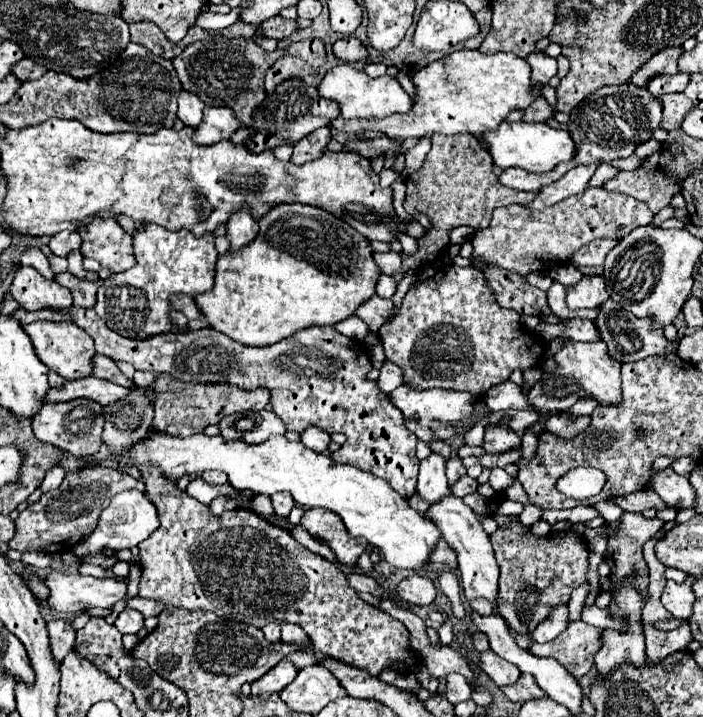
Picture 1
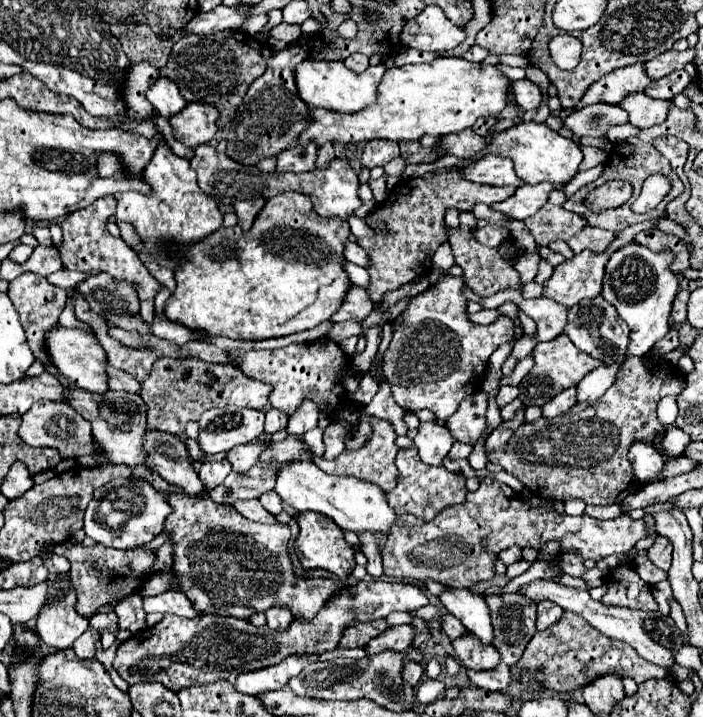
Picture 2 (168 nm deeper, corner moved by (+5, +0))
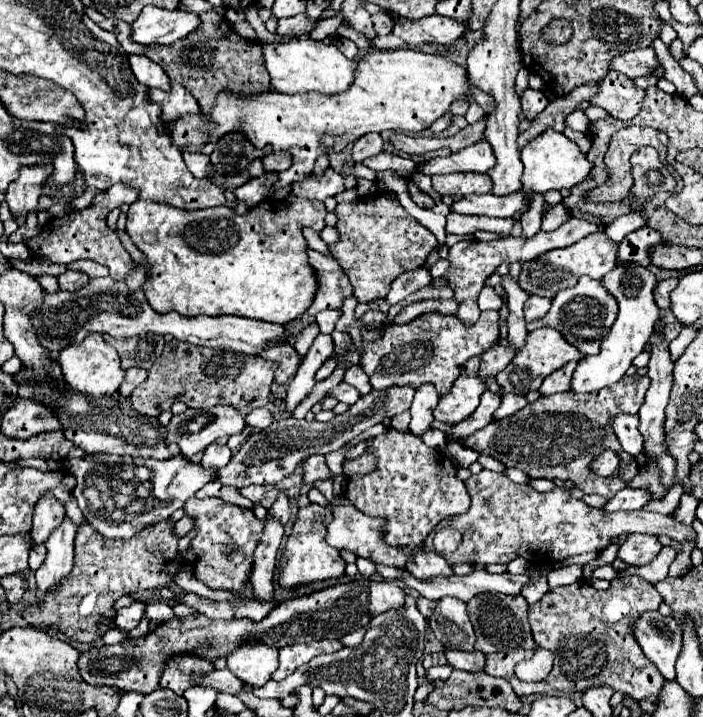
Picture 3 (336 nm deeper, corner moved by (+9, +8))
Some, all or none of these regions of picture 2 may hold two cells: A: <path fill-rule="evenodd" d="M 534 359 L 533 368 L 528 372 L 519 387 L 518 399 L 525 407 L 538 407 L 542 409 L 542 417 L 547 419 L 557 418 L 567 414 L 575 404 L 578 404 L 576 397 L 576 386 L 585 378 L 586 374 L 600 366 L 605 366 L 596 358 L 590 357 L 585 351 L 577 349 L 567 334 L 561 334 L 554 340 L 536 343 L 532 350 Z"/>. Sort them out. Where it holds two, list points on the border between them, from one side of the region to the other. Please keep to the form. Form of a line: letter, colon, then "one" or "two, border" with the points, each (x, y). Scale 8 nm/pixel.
A: two, border (575, 387), (569, 386), (562, 389), (542, 408)

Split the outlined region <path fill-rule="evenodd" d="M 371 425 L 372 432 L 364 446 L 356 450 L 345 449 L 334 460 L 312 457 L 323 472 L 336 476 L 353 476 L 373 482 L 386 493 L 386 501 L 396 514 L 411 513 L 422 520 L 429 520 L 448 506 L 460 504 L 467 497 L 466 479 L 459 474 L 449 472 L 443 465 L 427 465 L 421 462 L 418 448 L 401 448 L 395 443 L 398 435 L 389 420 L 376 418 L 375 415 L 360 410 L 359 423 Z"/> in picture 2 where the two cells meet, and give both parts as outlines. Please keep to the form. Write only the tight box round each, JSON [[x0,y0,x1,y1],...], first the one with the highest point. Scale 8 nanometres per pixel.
[[312,408,400,493],[386,448,467,520]]

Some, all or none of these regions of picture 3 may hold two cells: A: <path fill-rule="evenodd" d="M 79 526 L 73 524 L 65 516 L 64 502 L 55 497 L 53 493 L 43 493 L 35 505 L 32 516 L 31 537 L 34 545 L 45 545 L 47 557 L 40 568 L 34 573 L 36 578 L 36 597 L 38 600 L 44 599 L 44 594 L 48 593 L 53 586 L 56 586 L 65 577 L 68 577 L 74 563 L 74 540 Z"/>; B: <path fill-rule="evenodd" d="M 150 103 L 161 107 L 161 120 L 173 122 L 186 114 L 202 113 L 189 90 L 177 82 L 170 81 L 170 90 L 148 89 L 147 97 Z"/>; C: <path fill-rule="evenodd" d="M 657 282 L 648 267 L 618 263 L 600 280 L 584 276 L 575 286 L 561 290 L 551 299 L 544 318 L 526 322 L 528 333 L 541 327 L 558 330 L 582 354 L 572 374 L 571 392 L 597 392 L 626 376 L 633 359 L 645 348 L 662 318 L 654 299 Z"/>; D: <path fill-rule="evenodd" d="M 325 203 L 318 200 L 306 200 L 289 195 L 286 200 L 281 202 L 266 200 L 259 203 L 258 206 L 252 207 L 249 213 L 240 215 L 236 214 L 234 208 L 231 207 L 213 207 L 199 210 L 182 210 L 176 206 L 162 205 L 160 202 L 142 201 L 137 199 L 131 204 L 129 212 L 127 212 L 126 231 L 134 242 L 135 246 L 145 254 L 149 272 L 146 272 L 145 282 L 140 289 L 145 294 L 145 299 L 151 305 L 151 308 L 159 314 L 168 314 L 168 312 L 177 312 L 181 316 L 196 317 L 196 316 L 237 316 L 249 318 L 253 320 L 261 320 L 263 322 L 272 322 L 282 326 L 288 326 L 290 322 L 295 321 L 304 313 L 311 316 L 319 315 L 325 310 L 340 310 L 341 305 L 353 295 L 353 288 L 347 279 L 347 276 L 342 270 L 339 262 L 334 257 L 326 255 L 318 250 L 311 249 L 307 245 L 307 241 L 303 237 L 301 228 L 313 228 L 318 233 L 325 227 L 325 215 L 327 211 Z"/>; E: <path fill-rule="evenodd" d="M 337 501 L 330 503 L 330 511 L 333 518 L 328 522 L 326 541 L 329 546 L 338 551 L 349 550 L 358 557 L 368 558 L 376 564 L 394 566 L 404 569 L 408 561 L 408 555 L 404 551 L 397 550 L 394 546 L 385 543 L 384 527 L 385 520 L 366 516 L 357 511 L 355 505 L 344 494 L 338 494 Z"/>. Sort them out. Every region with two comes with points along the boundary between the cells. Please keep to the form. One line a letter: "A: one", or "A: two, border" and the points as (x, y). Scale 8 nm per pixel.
A: two, border (65, 516), (46, 538), (44, 544)
B: one
C: two, border (600, 280), (615, 298), (616, 317), (608, 333), (600, 341), (599, 351), (582, 357)
D: two, border (307, 246), (305, 254), (308, 264), (315, 274), (316, 288), (306, 312)
E: one

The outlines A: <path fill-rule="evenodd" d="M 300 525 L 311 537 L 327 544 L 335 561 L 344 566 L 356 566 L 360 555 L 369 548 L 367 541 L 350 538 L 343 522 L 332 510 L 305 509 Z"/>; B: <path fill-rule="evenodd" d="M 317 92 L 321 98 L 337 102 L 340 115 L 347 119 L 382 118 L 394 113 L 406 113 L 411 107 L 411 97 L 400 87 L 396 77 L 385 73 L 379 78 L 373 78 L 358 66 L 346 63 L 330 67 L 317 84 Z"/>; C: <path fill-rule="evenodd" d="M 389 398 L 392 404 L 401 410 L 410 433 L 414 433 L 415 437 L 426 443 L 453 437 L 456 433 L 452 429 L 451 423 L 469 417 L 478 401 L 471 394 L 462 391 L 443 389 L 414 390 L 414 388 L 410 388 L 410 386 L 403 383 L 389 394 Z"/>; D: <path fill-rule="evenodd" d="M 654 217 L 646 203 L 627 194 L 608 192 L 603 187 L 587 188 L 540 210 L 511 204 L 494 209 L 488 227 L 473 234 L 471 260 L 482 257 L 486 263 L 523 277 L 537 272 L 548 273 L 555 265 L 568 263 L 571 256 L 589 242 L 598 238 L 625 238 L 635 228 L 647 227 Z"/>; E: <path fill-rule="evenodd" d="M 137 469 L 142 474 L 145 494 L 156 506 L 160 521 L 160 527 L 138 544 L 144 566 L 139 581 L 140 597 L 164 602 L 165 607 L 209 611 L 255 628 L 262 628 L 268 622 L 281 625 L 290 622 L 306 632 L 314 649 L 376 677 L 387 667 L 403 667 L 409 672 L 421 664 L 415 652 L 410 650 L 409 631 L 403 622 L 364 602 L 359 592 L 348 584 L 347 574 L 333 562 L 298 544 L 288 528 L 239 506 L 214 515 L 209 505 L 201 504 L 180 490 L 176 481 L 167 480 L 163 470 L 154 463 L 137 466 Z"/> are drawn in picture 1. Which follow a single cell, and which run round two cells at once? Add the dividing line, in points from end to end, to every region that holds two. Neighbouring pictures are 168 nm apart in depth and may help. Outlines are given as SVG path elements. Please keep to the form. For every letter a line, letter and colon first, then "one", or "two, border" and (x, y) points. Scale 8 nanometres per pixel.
A: one
B: one
C: one
D: one
E: one

